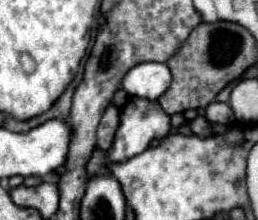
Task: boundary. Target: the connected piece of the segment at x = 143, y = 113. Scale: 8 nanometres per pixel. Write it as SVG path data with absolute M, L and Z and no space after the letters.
M130 97L120 113L116 139L106 155L110 161L126 161L132 155L146 151L150 141L166 139L170 131L170 115L158 105L158 101Z

